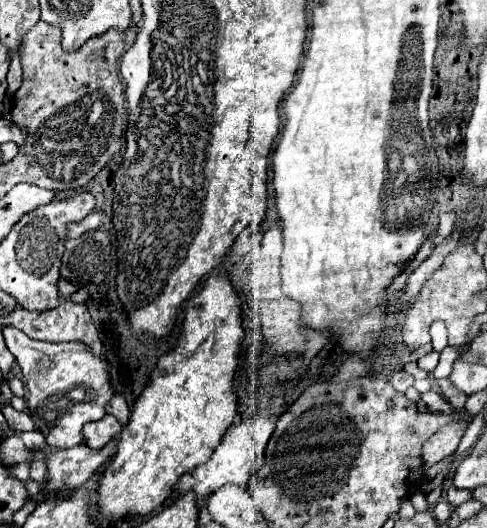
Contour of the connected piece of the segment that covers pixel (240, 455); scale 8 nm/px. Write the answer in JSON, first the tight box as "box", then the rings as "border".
{"box":[191,409,278,507],"border":[[[260,409],[260,411],[256,411],[256,415],[252,419],[230,425],[230,429],[226,431],[222,443],[216,447],[212,457],[204,465],[198,465],[192,469],[191,474],[196,479],[192,491],[196,493],[200,507],[202,507],[206,495],[210,495],[212,491],[216,491],[218,487],[222,487],[226,483],[234,483],[238,487],[248,485],[250,475],[264,465],[264,449],[276,427],[276,421],[278,421],[278,415],[270,413],[268,409]]]}

